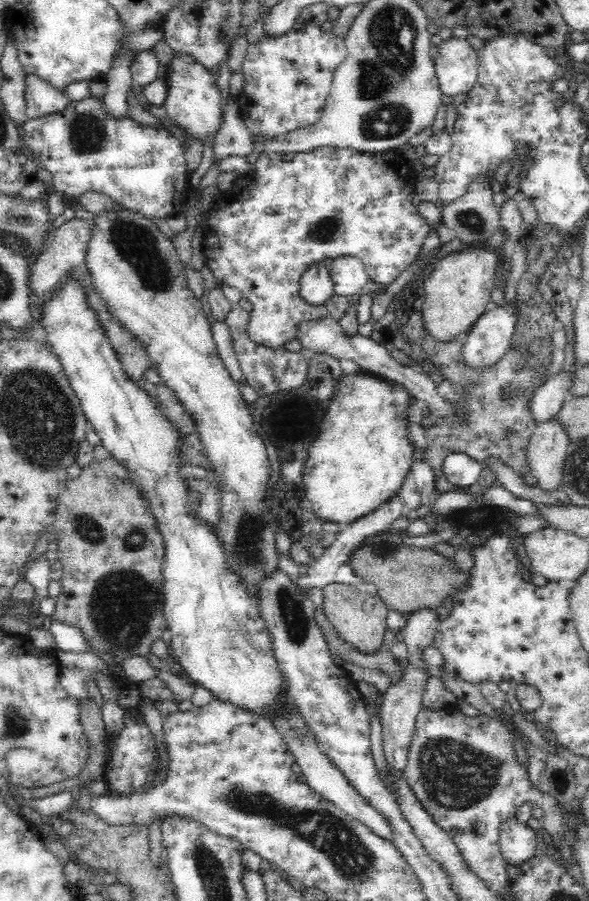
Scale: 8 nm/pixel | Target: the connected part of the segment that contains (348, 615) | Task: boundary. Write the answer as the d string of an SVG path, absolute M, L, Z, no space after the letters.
M330 583L323 589L323 611L328 615L340 637L360 654L372 656L384 650L386 614L389 608L378 595L362 592L358 586L346 583Z

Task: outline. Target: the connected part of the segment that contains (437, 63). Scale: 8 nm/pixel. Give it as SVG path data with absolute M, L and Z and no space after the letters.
M452 36L443 41L433 65L439 89L446 98L470 92L478 80L476 50L466 39Z

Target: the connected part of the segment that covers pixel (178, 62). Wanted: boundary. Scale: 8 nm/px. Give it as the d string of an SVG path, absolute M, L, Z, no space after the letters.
M173 50L172 60L163 69L162 77L166 85L163 105L168 118L198 138L206 139L214 134L223 117L220 91L216 86L217 77L210 74L206 66L183 50Z

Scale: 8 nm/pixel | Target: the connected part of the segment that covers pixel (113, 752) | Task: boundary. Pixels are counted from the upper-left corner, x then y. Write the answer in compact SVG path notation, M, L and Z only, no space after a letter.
M130 706L121 708L121 726L114 731L104 732L104 766L102 766L103 782L106 784L108 794L128 794L128 792L142 792L154 788L168 778L169 752L164 736L156 736L148 723L146 715L140 707Z

